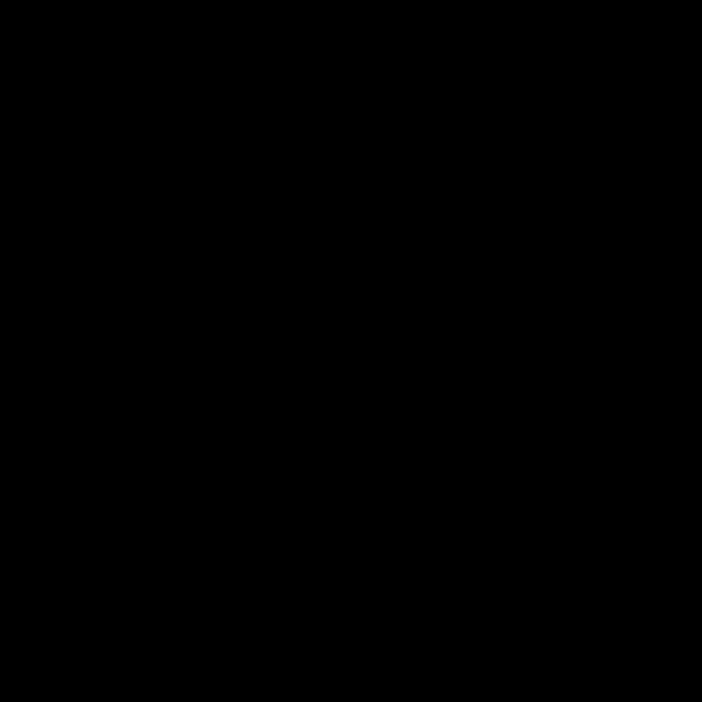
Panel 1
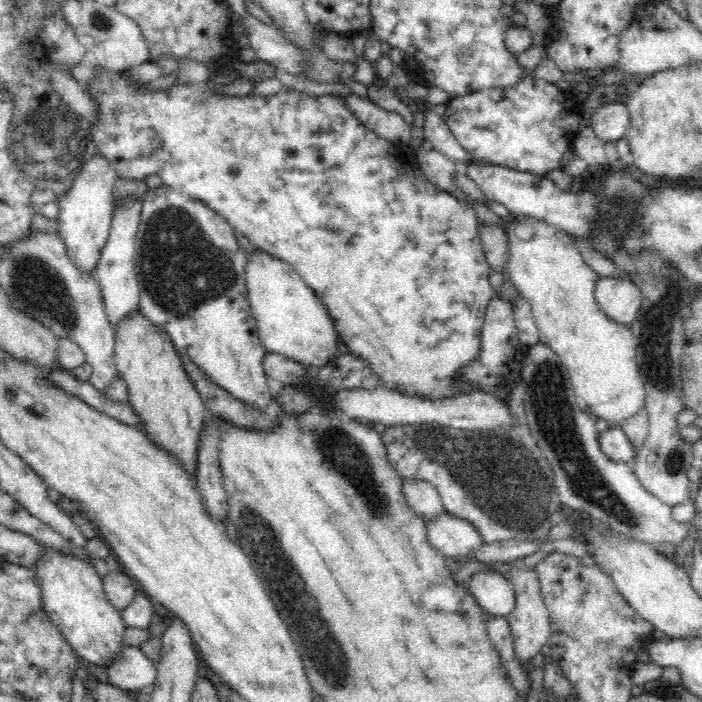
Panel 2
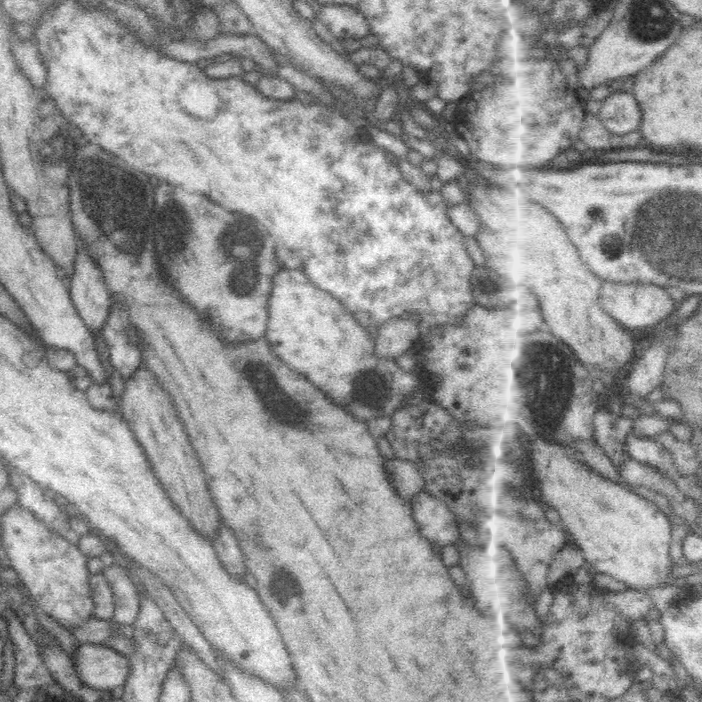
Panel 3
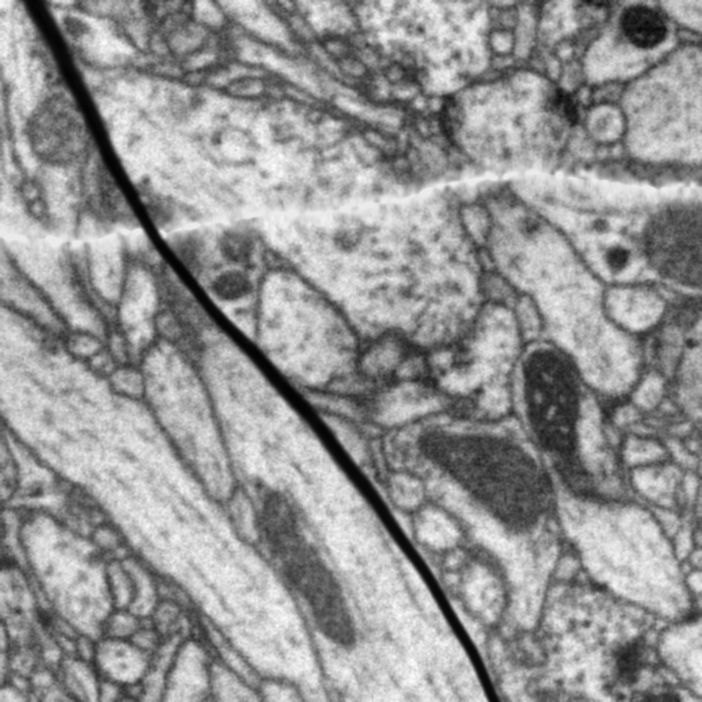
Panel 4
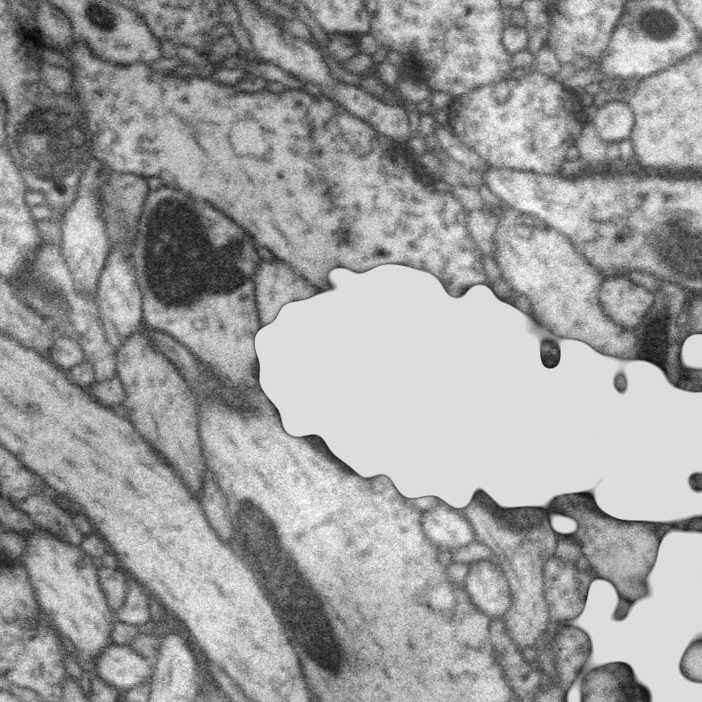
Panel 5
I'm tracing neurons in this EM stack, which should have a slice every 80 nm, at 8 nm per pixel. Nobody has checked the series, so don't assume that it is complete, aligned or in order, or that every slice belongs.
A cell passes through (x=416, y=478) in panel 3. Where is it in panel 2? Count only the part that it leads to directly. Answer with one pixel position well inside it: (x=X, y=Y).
(x=426, y=502)

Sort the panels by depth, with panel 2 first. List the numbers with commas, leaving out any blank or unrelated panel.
2, 5, 4, 3

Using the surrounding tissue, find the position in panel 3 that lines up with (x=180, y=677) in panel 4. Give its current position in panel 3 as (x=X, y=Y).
(x=167, y=686)

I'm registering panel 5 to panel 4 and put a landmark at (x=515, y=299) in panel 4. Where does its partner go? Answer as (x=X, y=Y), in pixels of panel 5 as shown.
(x=513, y=296)

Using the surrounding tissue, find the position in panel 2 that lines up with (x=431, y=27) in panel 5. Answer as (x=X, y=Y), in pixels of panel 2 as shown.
(x=431, y=27)

